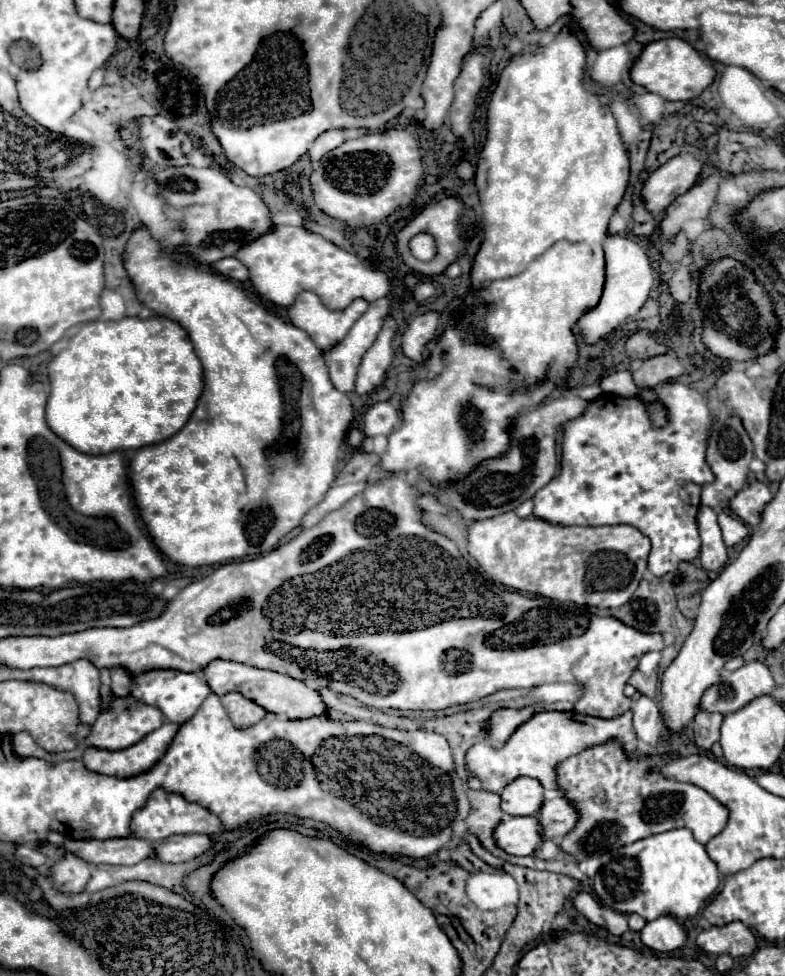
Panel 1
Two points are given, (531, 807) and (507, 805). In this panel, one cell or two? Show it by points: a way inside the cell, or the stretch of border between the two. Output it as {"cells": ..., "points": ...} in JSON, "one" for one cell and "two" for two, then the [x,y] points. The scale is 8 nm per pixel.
{"cells":"one","points":[[519,807]]}

